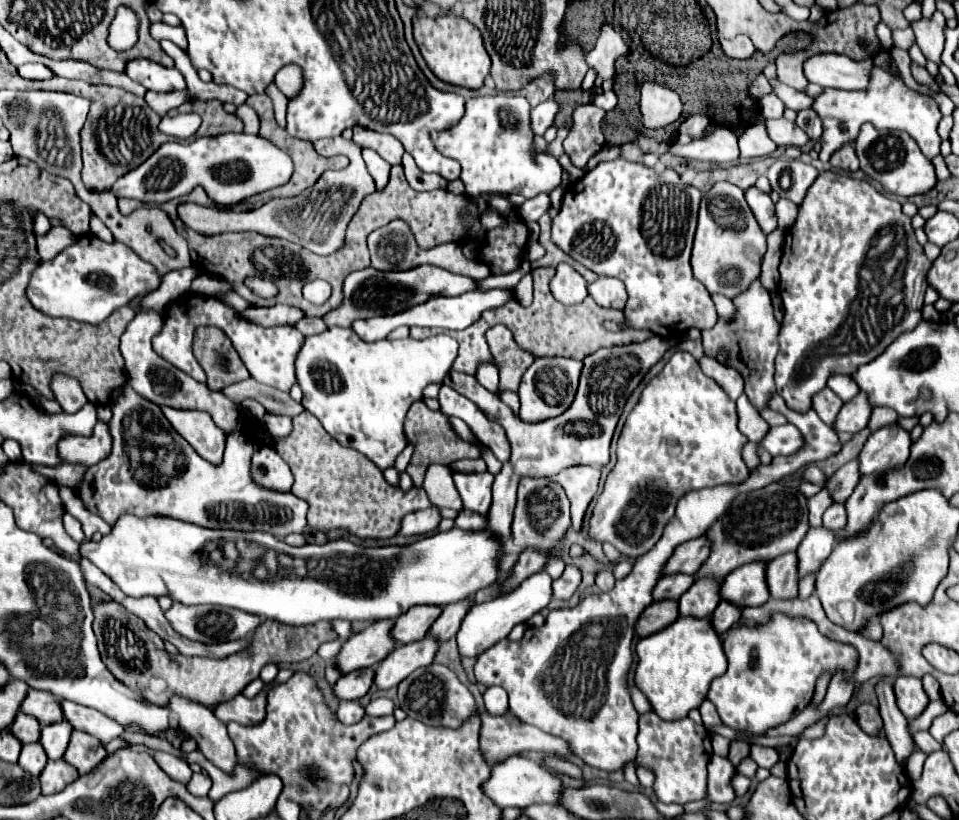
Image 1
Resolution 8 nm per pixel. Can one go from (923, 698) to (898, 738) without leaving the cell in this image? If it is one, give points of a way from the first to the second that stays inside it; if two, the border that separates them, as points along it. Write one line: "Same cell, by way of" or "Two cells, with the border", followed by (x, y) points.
Two cells, with the border (893, 681), (893, 692), (896, 697), (896, 704), (899, 706), (900, 712), (903, 712), (903, 715), (908, 720)

